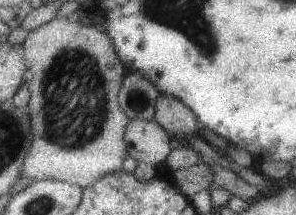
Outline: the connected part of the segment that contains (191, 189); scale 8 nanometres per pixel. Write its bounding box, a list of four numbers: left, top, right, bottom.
[155,161,215,199]

